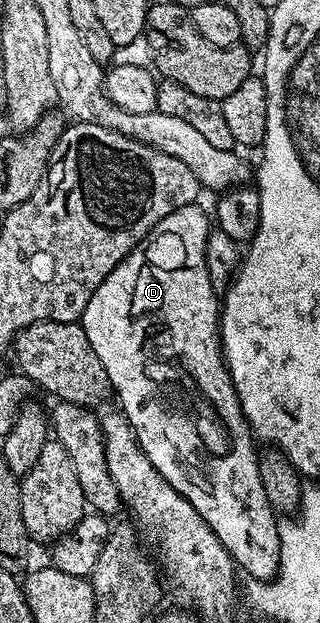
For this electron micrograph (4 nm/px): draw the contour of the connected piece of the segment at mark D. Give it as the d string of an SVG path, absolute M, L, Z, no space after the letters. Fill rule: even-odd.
M198 204L186 205L176 213L170 213L168 217L161 219L161 223L154 225L151 232L147 234L147 239L141 242L117 267L113 267L113 271L101 283L101 287L97 287L97 291L93 291L83 312L81 324L93 351L97 351L97 359L101 359L101 367L105 367L105 375L110 388L113 393L115 389L116 395L119 396L120 403L118 402L118 404L121 406L121 411L127 417L131 429L135 432L137 443L149 459L149 463L153 463L153 467L157 467L157 471L167 480L169 487L178 491L195 508L197 515L201 515L201 519L205 519L205 523L215 532L217 539L223 544L232 561L242 572L244 569L248 573L246 575L248 578L270 581L279 572L279 552L281 551L279 521L273 507L270 506L265 486L261 481L257 452L255 453L256 440L253 438L251 426L247 424L243 414L243 408L227 366L223 363L223 346L219 339L221 297L217 292L217 286L209 279L209 271L205 267L207 234L211 232L213 225L208 214L206 217L199 208Z

